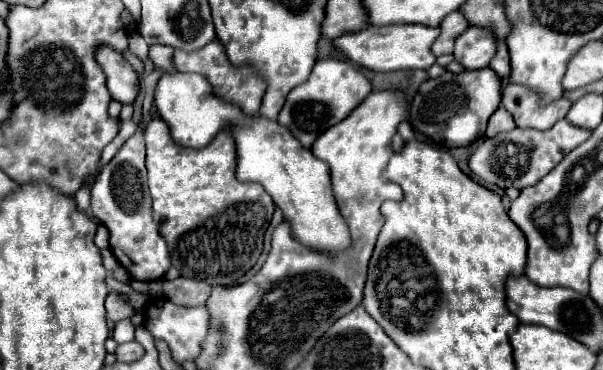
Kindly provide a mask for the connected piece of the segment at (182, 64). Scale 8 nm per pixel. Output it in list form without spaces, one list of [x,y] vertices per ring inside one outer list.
[[[214,40],[212,44],[206,44],[200,52],[180,52],[180,50],[176,50],[174,52],[174,64],[176,64],[178,72],[198,72],[198,74],[202,74],[212,84],[214,94],[220,100],[238,104],[244,114],[256,114],[258,112],[260,102],[262,102],[262,94],[266,90],[266,84],[260,80],[260,76],[254,68],[250,68],[250,66],[234,68],[228,62],[226,52],[224,52],[222,44],[218,44],[218,40]]]

